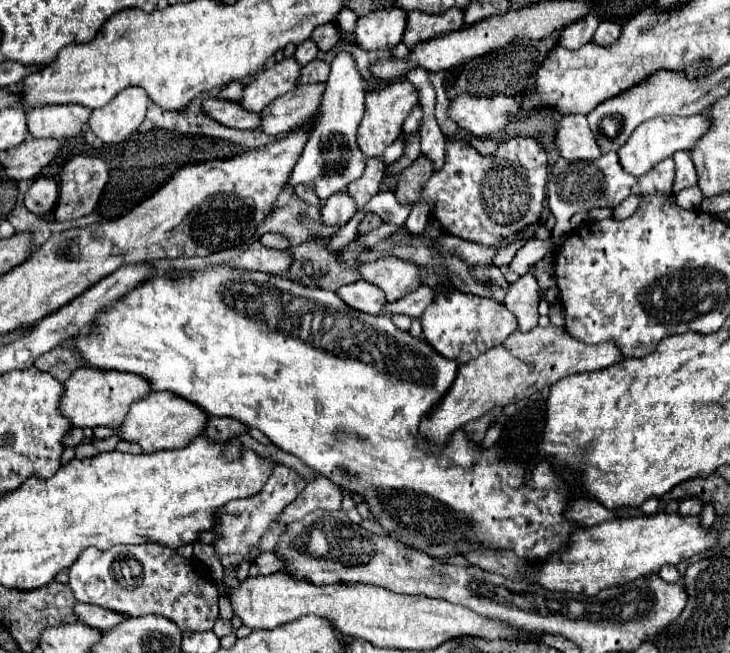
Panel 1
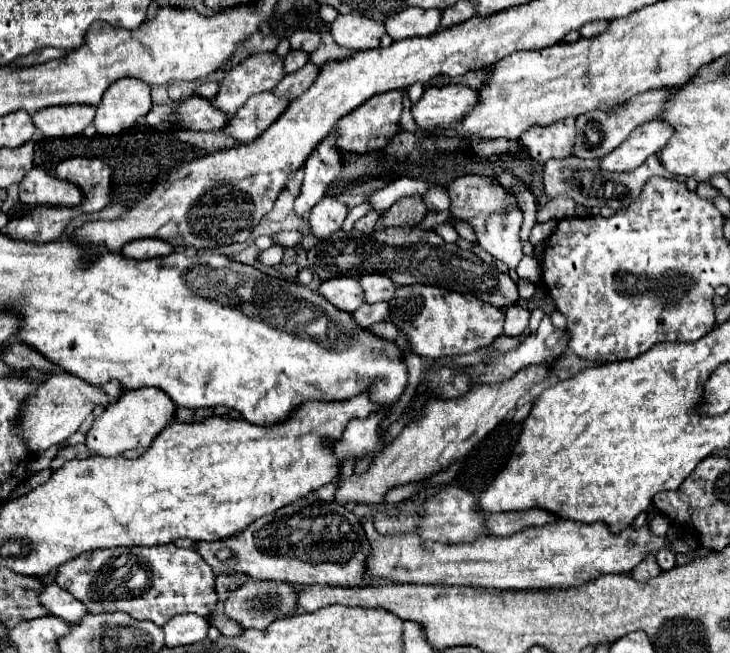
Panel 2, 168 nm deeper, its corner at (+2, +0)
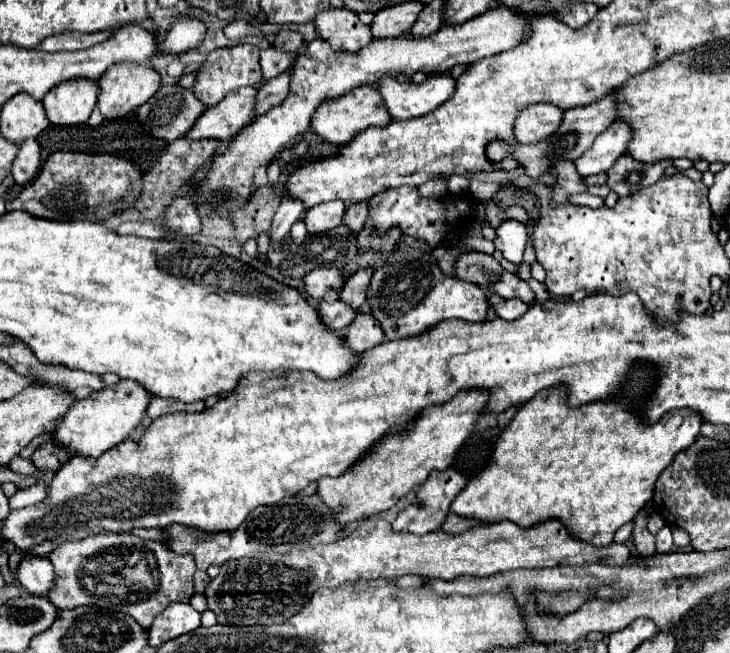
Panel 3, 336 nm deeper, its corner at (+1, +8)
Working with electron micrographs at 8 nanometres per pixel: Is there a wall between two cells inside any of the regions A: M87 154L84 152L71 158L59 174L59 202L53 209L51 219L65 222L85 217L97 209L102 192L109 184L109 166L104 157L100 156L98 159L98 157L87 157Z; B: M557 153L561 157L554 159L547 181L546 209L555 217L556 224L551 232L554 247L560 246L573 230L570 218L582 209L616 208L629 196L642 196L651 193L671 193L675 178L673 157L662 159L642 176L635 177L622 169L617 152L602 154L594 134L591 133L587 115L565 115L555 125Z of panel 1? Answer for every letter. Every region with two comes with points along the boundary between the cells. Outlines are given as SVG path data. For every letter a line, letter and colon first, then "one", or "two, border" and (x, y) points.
A: one
B: two, border (603, 154), (594, 159), (572, 159), (570, 161), (561, 157)

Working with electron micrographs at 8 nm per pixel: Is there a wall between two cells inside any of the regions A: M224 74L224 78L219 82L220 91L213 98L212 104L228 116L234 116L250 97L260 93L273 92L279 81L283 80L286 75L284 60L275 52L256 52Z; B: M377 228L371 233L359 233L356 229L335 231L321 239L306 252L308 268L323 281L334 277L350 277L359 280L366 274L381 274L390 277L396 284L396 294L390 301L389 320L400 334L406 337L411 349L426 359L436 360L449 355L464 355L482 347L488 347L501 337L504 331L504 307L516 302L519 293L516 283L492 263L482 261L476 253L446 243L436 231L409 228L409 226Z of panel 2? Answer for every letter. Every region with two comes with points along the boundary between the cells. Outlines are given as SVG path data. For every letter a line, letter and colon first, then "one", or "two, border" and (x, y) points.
A: one
B: two, border (397, 286), (420, 283), (471, 292), (481, 300), (502, 309)

